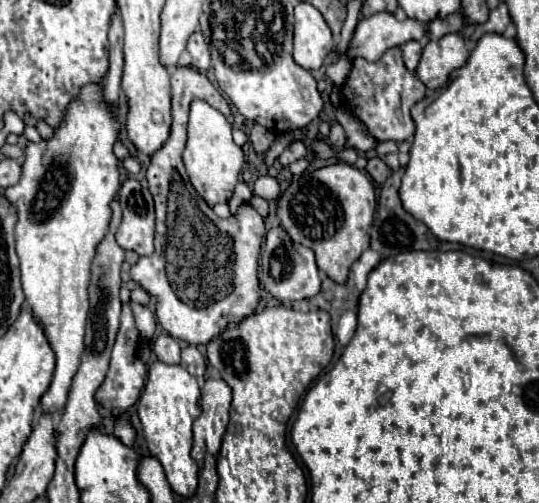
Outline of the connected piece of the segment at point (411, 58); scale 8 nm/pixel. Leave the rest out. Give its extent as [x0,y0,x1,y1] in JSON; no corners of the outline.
[400,41,422,71]

